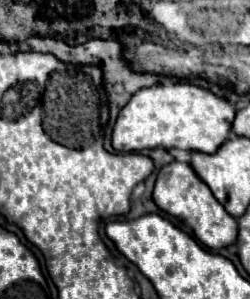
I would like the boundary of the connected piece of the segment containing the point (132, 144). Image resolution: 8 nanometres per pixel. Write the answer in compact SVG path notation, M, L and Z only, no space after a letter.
M156 84L146 90L138 90L138 94L134 94L134 98L130 98L130 102L120 110L112 130L112 146L116 152L180 148L212 154L228 140L234 116L234 104L204 88L194 84Z

